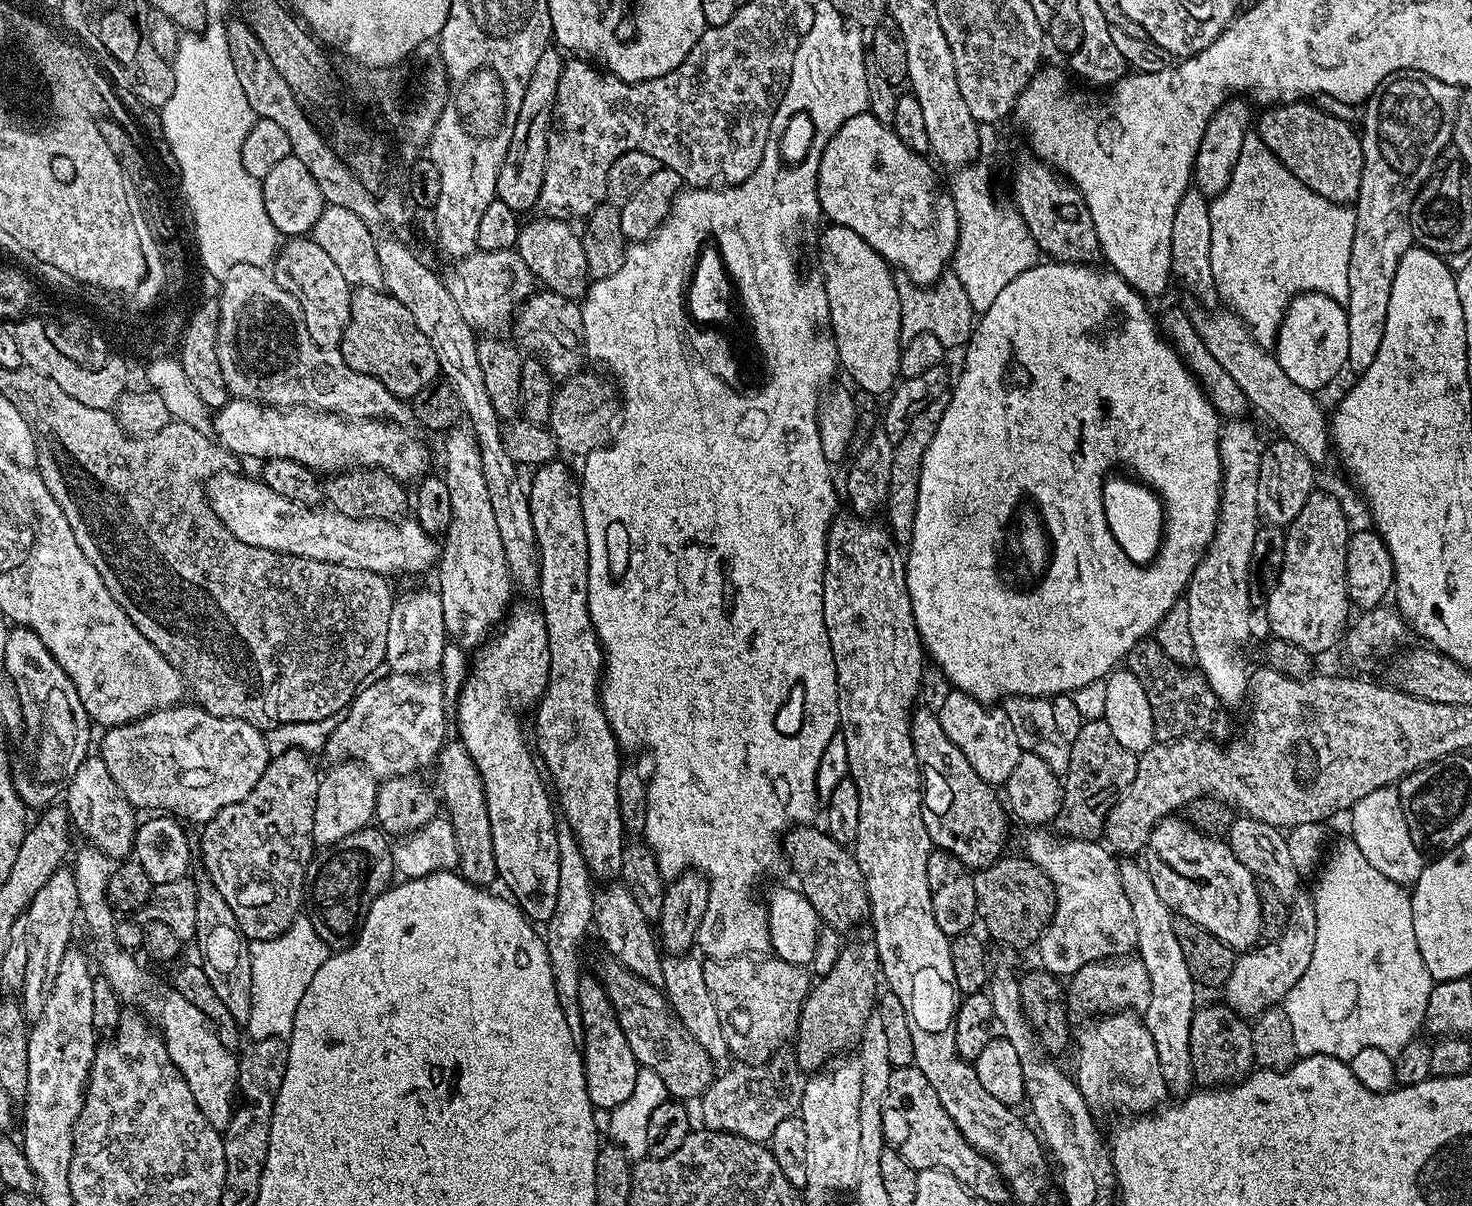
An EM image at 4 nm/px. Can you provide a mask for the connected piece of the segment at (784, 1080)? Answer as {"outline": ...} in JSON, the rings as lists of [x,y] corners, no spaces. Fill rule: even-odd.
{"outline":[[[795,1067],[789,1068],[775,1079],[762,1077],[756,1090],[752,1091],[738,1090],[732,1084],[717,1083],[703,1101],[704,1109],[700,1112],[701,1118],[704,1119],[703,1127],[714,1132],[728,1132],[744,1137],[752,1143],[764,1144],[771,1141],[775,1127],[783,1119],[797,1115],[801,1106],[803,1079]]]}

